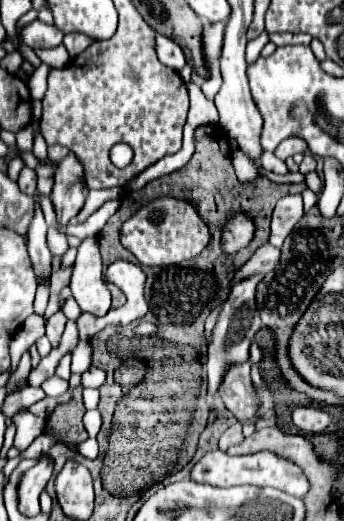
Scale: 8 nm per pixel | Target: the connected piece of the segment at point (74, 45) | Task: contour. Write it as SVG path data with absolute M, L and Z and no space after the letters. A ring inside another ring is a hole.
M77 32L65 34L65 38L63 38L63 44L65 44L65 48L67 48L67 52L69 52L71 58L75 58L77 54L81 54L87 46L91 46L91 42L93 42L93 38L89 38L85 34L77 34Z

